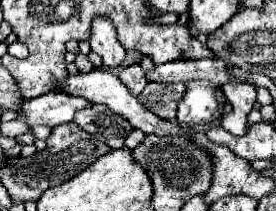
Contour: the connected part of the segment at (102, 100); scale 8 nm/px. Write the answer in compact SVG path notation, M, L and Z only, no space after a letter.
M97 68L97 70L91 70L91 72L87 72L87 74L69 76L69 78L67 78L67 86L63 86L63 92L73 94L73 96L81 96L81 98L85 98L85 100L89 100L89 102L99 102L99 104L109 106L111 110L115 110L117 114L121 114L133 128L139 128L139 130L143 130L145 134L155 132L155 134L159 134L159 136L167 136L167 134L179 134L179 132L183 132L183 128L181 128L179 124L169 122L169 120L161 120L161 118L157 118L153 112L149 112L143 104L139 104L139 98L137 98L115 74L111 74L111 72L107 72L107 70Z

